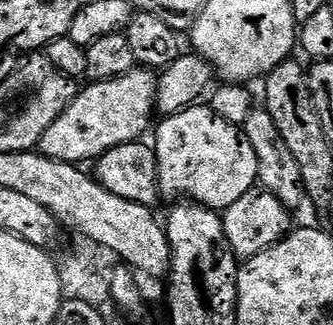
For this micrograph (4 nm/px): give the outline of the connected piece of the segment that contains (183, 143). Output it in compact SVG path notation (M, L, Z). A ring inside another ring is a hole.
M204 103L165 116L161 121L164 122L160 126L155 126L154 148L160 192L165 198L187 199L223 211L257 184L258 155L254 155L254 147L250 147L250 139L246 139L241 126L226 123Z

